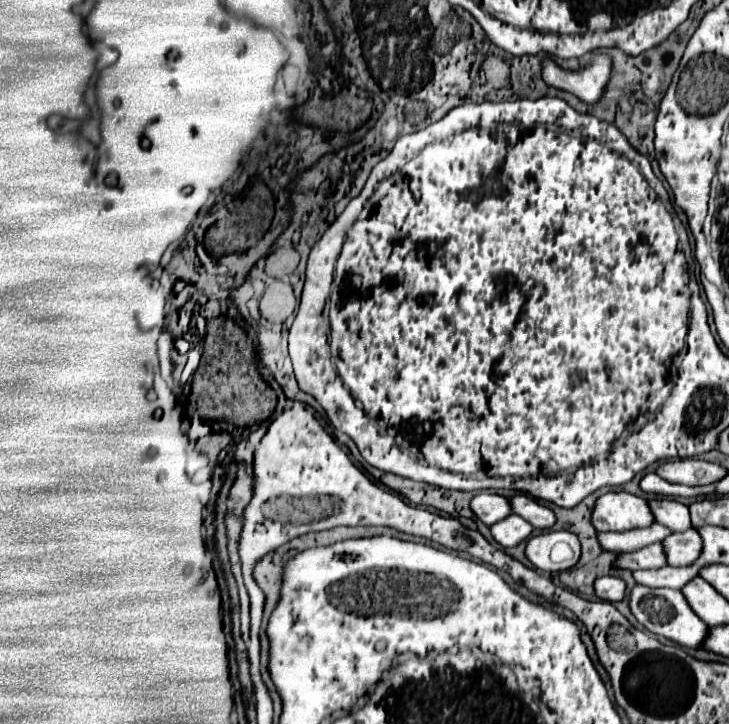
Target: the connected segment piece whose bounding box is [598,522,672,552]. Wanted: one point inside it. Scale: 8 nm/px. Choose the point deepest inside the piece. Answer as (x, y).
(630, 540)

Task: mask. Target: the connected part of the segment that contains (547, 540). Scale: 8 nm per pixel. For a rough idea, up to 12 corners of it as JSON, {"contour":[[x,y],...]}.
{"contour":[[542,532],[528,540],[526,558],[542,572],[578,562],[572,532]]}

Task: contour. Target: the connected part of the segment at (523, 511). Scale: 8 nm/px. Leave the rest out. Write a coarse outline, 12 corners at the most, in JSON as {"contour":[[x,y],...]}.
{"contour":[[530,496],[510,498],[512,512],[534,528],[552,528],[556,516]]}

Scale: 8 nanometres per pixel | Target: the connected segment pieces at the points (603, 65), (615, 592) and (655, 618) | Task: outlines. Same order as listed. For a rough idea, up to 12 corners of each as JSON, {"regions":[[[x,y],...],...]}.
{"regions":[[[596,54],[582,70],[542,62],[548,86],[586,104],[602,100],[612,58]],[[602,576],[594,582],[600,600],[620,602],[626,584],[614,576]],[[630,590],[646,630],[698,648],[708,626],[680,590]]]}

